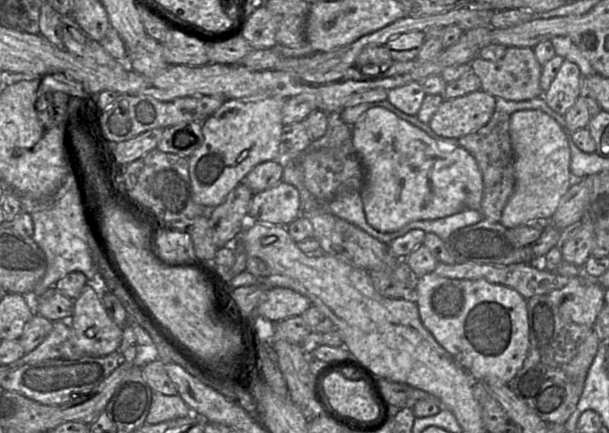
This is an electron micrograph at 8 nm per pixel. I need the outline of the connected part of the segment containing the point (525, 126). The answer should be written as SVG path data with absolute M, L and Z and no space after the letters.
M538 109L514 112L509 131L515 155L515 187L502 211L500 223L513 229L531 222L546 222L574 181L566 134L555 119Z

